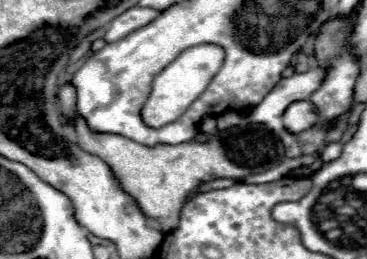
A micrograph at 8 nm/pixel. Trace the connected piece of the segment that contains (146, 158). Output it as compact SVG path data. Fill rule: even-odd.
M82 117L74 123L78 145L90 155L100 157L110 169L122 191L126 191L142 209L146 217L154 217L160 221L162 231L168 233L178 225L180 209L186 201L186 195L198 187L202 181L232 177L244 179L250 173L262 173L276 165L276 137L270 129L260 123L242 121L228 131L216 131L208 135L204 143L186 141L180 145L154 145L146 147L132 139L114 135L114 133L94 133L88 129ZM262 155L262 159L260 159Z

